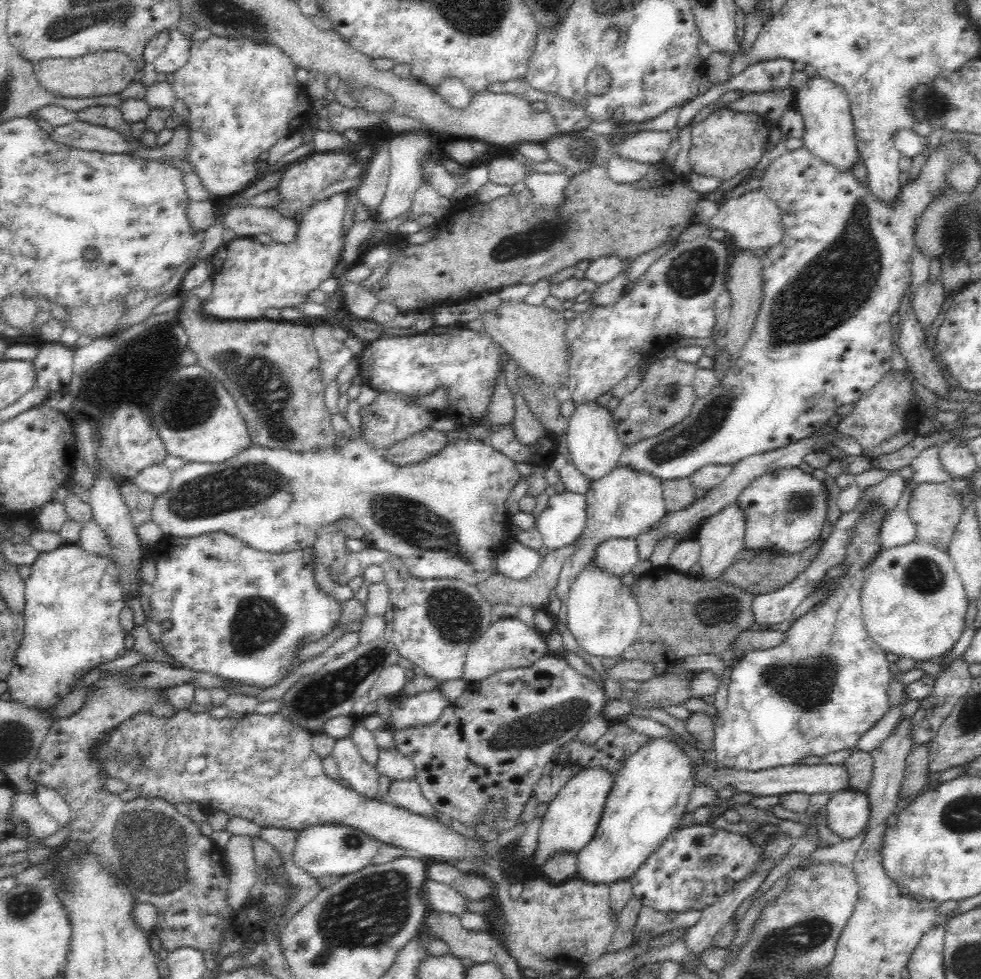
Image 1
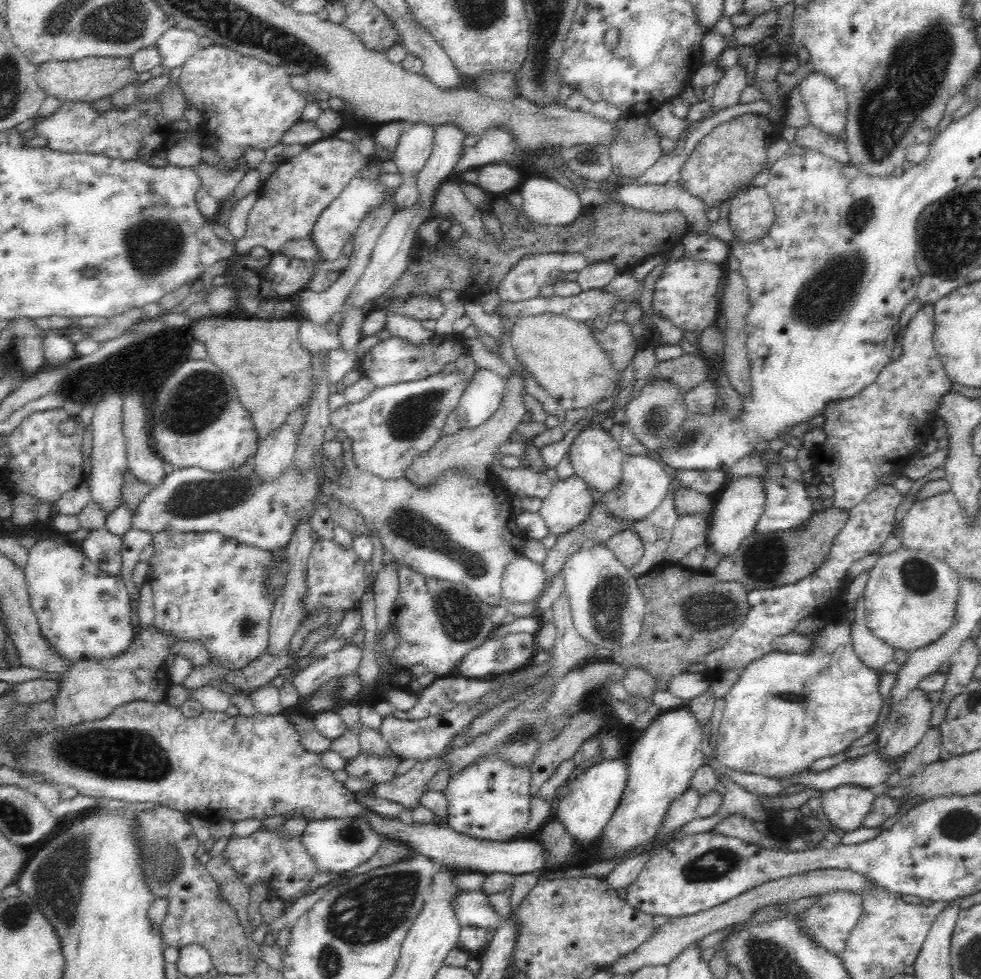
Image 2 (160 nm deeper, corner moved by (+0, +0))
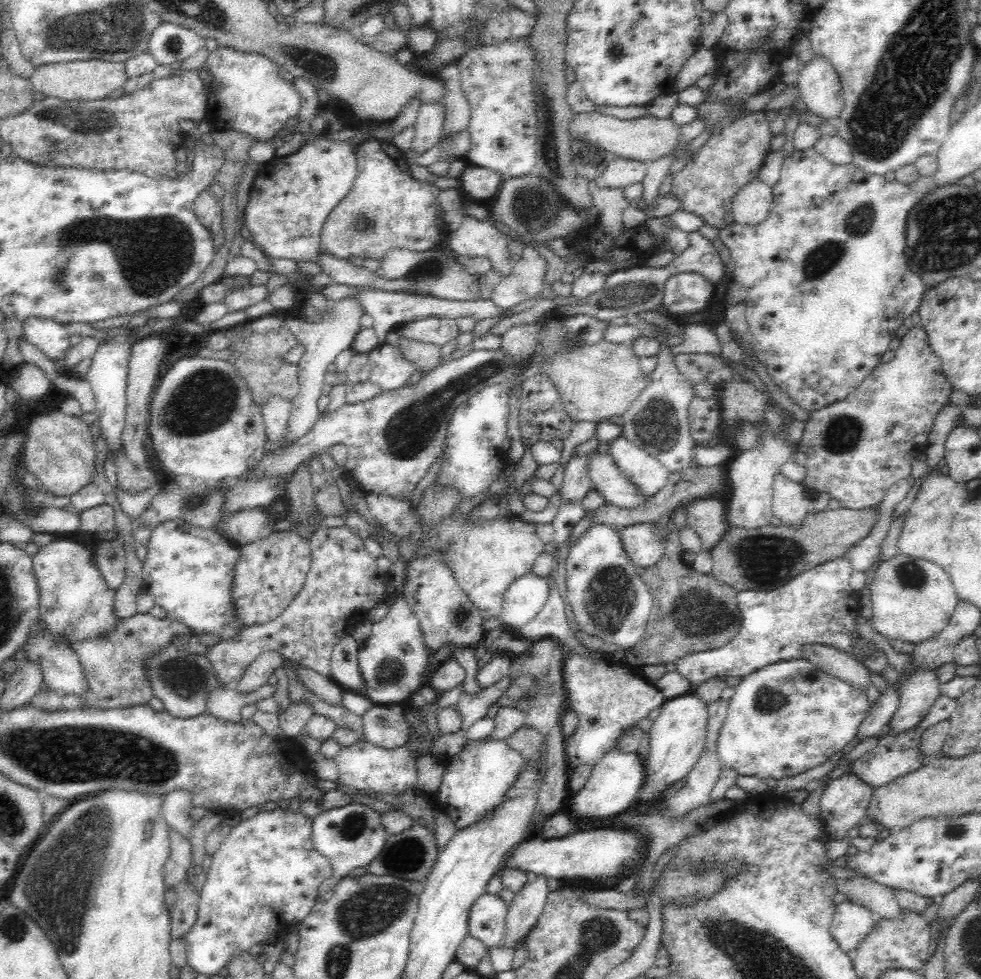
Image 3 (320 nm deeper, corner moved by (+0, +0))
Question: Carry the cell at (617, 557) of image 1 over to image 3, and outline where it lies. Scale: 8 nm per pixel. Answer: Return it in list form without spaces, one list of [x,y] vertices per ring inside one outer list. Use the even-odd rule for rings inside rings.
[[[638,522],[619,530],[624,550],[640,571],[654,566],[664,556],[668,536],[659,536],[656,527],[654,522]]]

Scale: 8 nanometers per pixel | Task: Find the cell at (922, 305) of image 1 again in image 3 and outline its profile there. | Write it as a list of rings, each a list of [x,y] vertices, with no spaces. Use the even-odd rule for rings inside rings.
[[[920,324],[908,328],[890,361],[876,366],[844,400],[810,412],[802,437],[795,443],[795,451],[789,459],[806,469],[800,485],[811,492],[812,498],[824,492],[845,509],[860,510],[879,505],[893,484],[910,476],[910,464],[924,457],[928,434],[932,432],[940,409],[949,404],[952,388],[942,372],[940,359],[930,349],[926,331]]]

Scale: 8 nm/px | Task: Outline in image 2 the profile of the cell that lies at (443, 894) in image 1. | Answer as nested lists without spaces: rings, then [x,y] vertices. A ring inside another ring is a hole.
[[[464,892],[455,902],[455,916],[461,926],[482,928],[484,931],[495,931],[503,918],[490,904],[484,892]]]

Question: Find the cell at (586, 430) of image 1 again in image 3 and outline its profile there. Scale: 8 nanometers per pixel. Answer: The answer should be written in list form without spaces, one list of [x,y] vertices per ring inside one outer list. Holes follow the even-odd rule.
[[[608,453],[590,454],[587,465],[593,489],[605,496],[608,505],[637,509],[650,498],[646,498],[633,482],[623,476]]]

